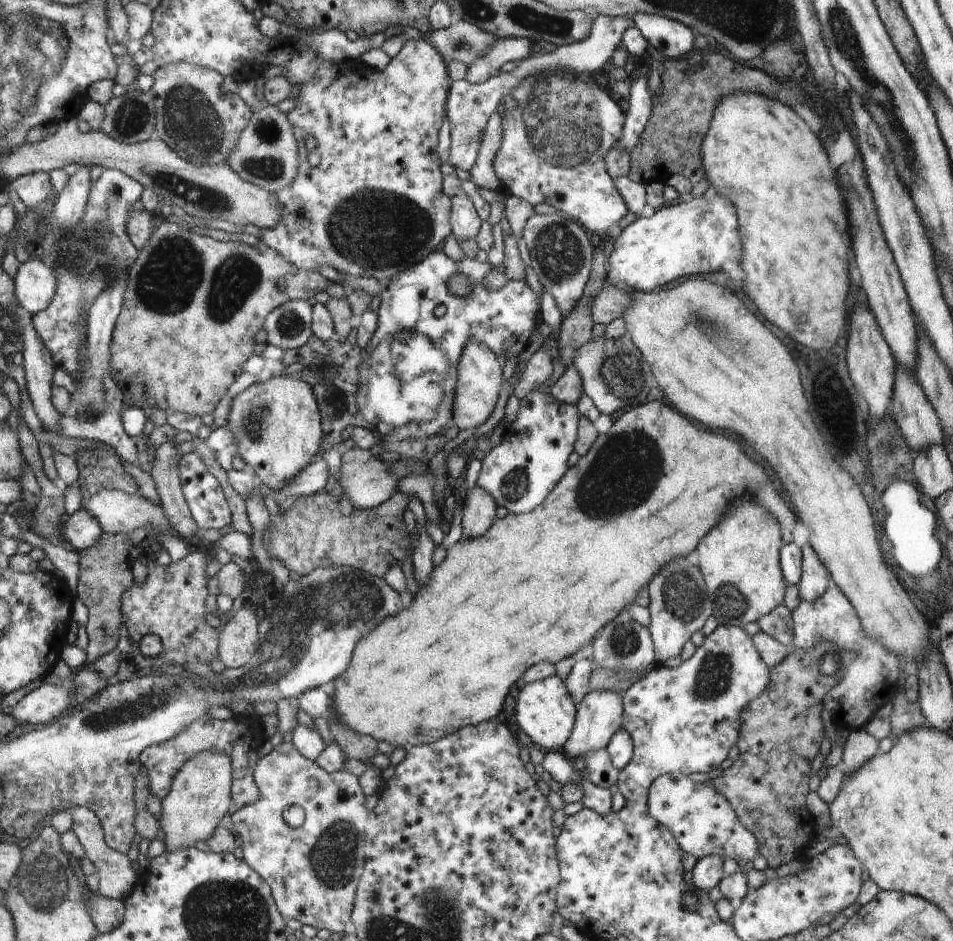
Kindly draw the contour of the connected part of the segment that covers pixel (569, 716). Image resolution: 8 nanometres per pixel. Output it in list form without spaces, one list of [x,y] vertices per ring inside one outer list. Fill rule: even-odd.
[[[554,674],[546,680],[538,680],[538,682],[524,686],[518,696],[514,712],[518,725],[537,747],[542,747],[545,752],[558,752],[562,751],[571,739],[571,733],[575,728],[578,716],[578,706],[572,699],[567,684],[562,682],[557,674]]]

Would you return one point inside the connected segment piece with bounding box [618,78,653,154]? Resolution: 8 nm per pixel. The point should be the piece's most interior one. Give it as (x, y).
(640, 99)

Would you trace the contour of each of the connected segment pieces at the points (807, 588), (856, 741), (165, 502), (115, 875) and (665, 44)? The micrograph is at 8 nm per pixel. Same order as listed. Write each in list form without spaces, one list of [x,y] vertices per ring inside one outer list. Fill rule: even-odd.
[[[804,546],[801,550],[804,558],[802,580],[798,585],[800,600],[814,602],[824,595],[833,581],[830,572],[824,568],[824,564],[810,546]]]
[[[866,727],[854,730],[846,739],[844,756],[837,768],[844,776],[854,774],[856,770],[860,770],[860,766],[864,766],[864,762],[870,761],[870,758],[878,754],[878,748],[878,740],[868,732]]]
[[[165,443],[157,448],[155,463],[149,472],[154,479],[160,503],[168,522],[182,538],[192,538],[198,530],[194,523],[179,480],[180,454],[176,443]]]
[[[79,806],[78,809],[71,810],[70,814],[73,823],[72,830],[84,848],[86,858],[94,864],[98,871],[100,894],[106,898],[126,899],[132,893],[132,888],[137,880],[137,873],[132,870],[131,861],[126,855],[111,850],[106,845],[100,820],[92,810],[88,810],[86,806]]]
[[[636,13],[631,20],[642,36],[664,56],[680,59],[688,50],[692,50],[694,34],[691,27],[683,23],[653,14]]]

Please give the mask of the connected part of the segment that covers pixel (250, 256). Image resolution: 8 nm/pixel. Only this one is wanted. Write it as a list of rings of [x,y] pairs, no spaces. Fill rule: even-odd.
[[[163,223],[156,228],[156,235],[152,234],[151,241],[144,248],[139,248],[139,257],[136,262],[127,270],[126,288],[124,288],[124,302],[122,302],[122,310],[116,320],[113,336],[110,344],[110,376],[114,383],[122,392],[125,407],[142,408],[148,416],[154,408],[156,410],[164,410],[168,415],[170,413],[181,412],[182,414],[198,415],[203,417],[211,414],[218,402],[222,400],[222,396],[228,392],[228,388],[238,380],[242,374],[242,364],[248,360],[248,356],[254,352],[254,344],[256,342],[256,334],[260,332],[264,320],[271,315],[272,310],[279,309],[280,305],[285,305],[295,299],[308,301],[314,298],[319,292],[326,291],[332,283],[340,284],[342,288],[349,287],[358,292],[366,292],[372,298],[381,295],[384,288],[378,283],[378,279],[366,276],[359,278],[356,275],[347,275],[346,272],[340,274],[337,280],[330,281],[316,270],[300,270],[294,263],[288,262],[279,251],[266,246],[259,239],[258,244],[250,245],[244,242],[230,240],[230,242],[218,242],[209,236],[200,236],[195,232],[191,232],[184,223]]]

